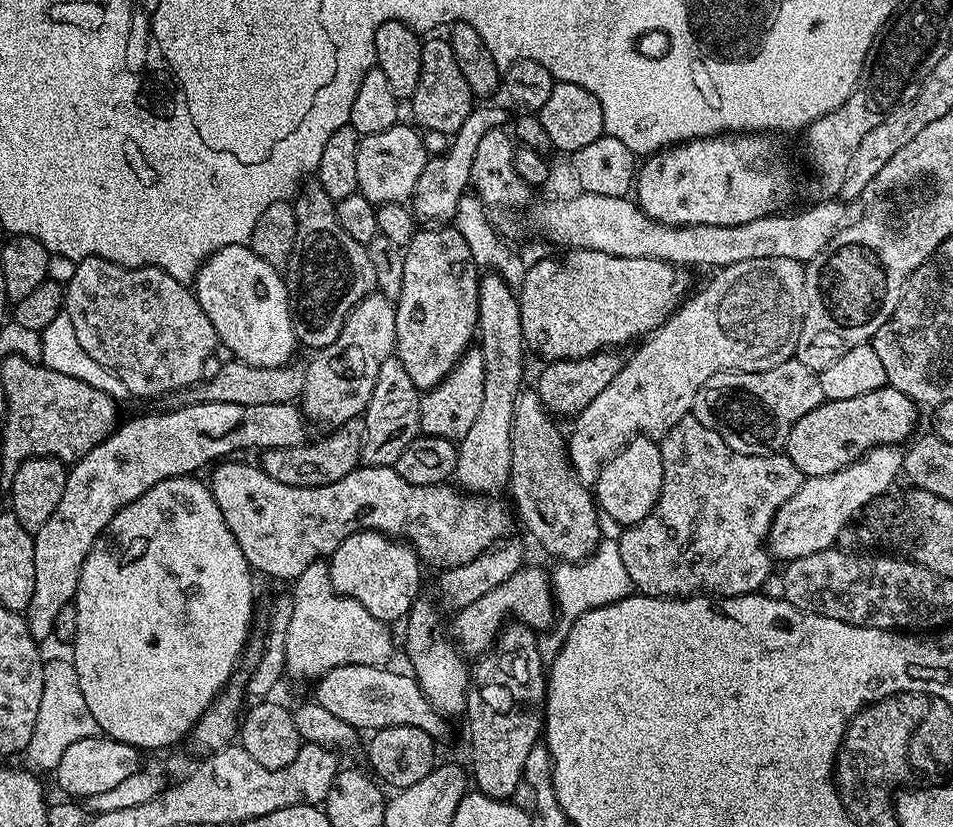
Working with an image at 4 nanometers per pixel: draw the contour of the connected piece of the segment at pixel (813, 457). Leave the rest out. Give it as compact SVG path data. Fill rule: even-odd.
M891 386L870 390L870 394L862 394L862 398L825 400L814 410L810 410L810 414L802 414L802 418L794 422L794 430L790 430L790 438L786 445L786 454L790 462L798 466L798 470L805 478L834 474L850 466L855 460L861 460L877 444L903 445L917 431L915 430L916 412L918 412L918 406L913 400L906 394L902 394L902 390Z

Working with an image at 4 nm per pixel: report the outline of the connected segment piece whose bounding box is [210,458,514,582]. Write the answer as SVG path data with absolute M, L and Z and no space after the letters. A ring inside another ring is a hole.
M232 458L225 459L211 469L212 497L214 502L218 502L218 510L222 510L222 518L226 518L226 526L230 526L230 534L234 534L249 568L257 573L265 572L276 580L296 580L298 574L306 570L306 566L310 566L316 560L331 557L342 541L350 538L350 534L354 534L358 529L365 532L381 532L384 536L391 536L393 540L403 540L405 544L410 544L416 549L417 556L425 565L441 564L439 567L447 570L457 568L458 565L470 562L487 552L509 535L507 532L512 528L512 520L514 524L509 505L507 508L498 500L500 498L465 494L451 483L414 486L414 482L406 482L406 478L402 478L402 474L398 474L392 466L357 466L350 474L346 474L346 478L338 478L338 482L330 482L326 486L299 488L282 486L282 482L270 478L263 468L255 463L235 464L234 461Z

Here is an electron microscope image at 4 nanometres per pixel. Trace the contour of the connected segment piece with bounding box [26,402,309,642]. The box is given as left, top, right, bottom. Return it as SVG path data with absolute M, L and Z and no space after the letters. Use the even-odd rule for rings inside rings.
M210 402L179 407L173 412L152 412L149 416L136 416L125 424L123 421L116 431L108 433L101 444L94 446L90 454L68 468L66 490L62 493L62 502L58 502L58 510L54 510L54 514L50 514L46 521L46 526L42 526L34 534L34 598L30 598L26 619L30 634L37 642L44 642L44 639L52 636L54 621L58 619L62 606L75 601L82 562L86 562L86 554L90 554L94 542L104 533L104 527L110 522L110 518L114 518L114 514L118 514L118 510L142 498L142 494L158 486L158 482L199 473L199 468L207 469L243 448L263 450L303 444L307 437L304 435L309 428L303 411L295 403L265 402L263 406L238 406L234 402Z

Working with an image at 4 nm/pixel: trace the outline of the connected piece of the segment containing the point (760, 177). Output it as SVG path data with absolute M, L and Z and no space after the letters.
M721 134L719 136L707 136L701 140L685 140L677 142L667 148L661 148L658 152L653 152L639 165L638 175L634 181L634 199L640 208L651 220L657 220L663 224L669 224L675 228L682 226L742 226L746 222L754 222L763 216L771 216L779 213L783 204L788 204L792 200L792 191L796 184L792 181L792 176L788 173L788 164L780 160L776 153L776 144L771 135L768 134Z

